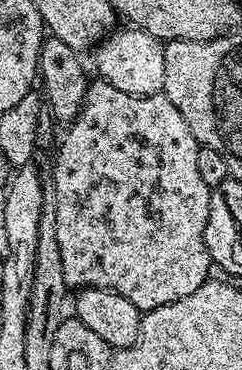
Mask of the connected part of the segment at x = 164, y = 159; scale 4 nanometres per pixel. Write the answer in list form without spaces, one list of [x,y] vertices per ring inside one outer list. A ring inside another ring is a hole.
[[[92,80],[89,81],[88,91],[84,97],[84,103],[80,109],[80,115],[78,115],[65,130],[68,131],[65,132],[64,139],[60,142],[60,151],[56,154],[56,163],[52,166],[52,182],[50,178],[50,190],[56,200],[58,252],[62,258],[62,276],[64,277],[68,287],[83,288],[85,290],[98,288],[99,290],[118,292],[118,296],[126,296],[126,300],[130,300],[130,304],[134,304],[141,312],[147,312],[153,310],[154,308],[162,308],[166,304],[174,304],[174,300],[182,300],[182,296],[190,296],[190,292],[194,292],[197,288],[202,288],[202,284],[208,281],[208,268],[212,265],[212,258],[208,255],[206,240],[204,239],[206,220],[210,216],[210,196],[212,195],[212,191],[206,184],[206,180],[202,180],[202,175],[198,172],[198,152],[200,151],[201,145],[197,142],[194,132],[190,132],[190,124],[186,124],[186,120],[182,120],[182,116],[178,112],[178,108],[174,108],[174,104],[170,104],[170,100],[163,92],[159,94],[131,94],[130,92],[121,92],[120,89],[114,88],[114,84],[110,84],[109,82],[105,82],[103,80]]]

